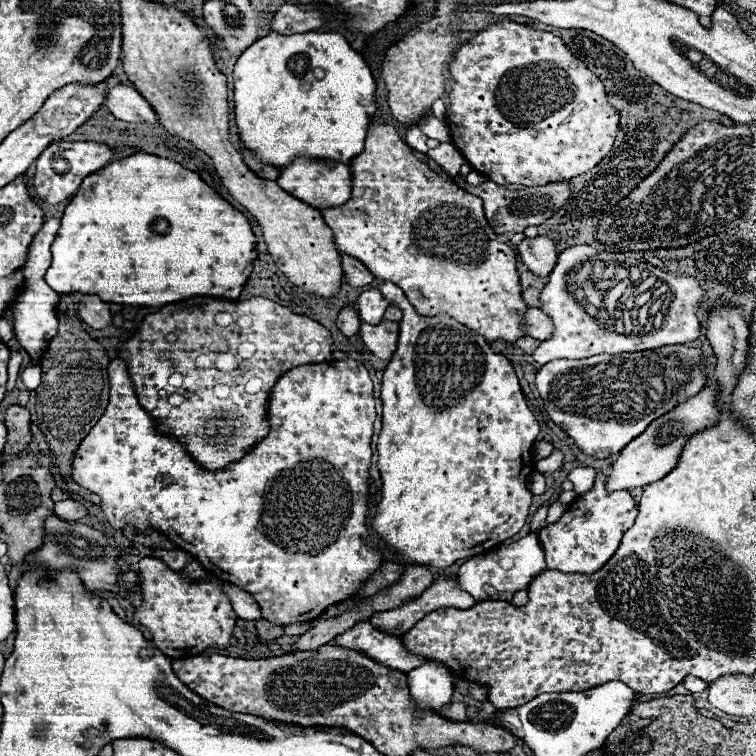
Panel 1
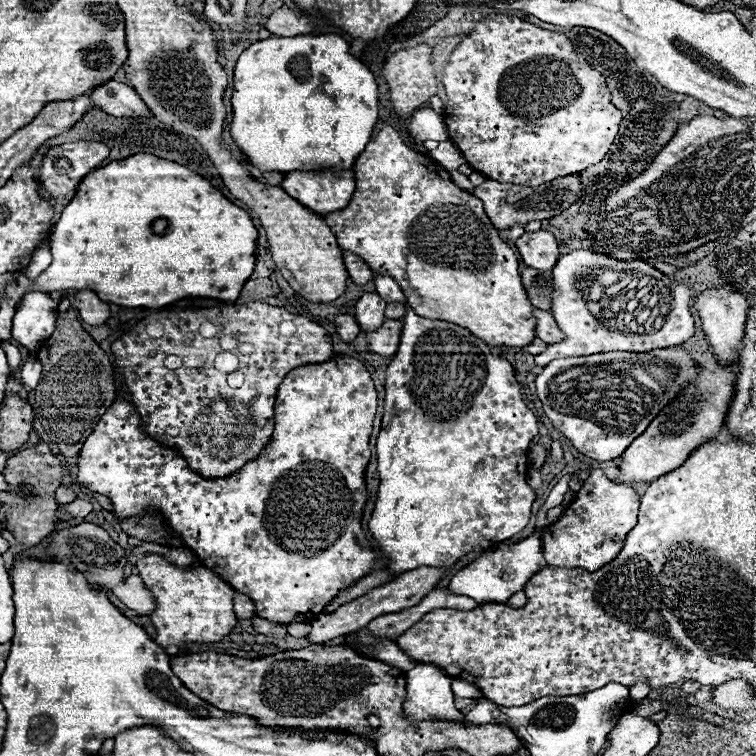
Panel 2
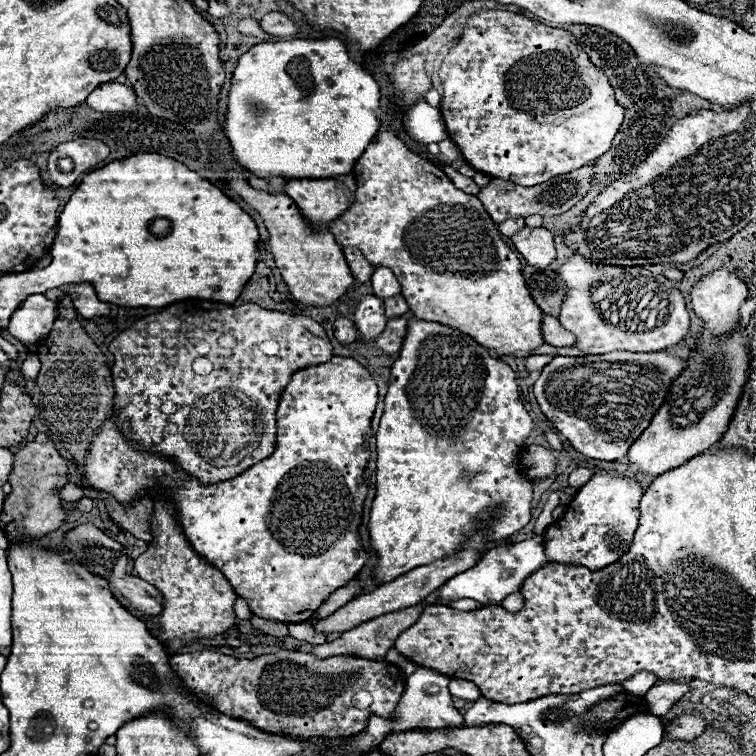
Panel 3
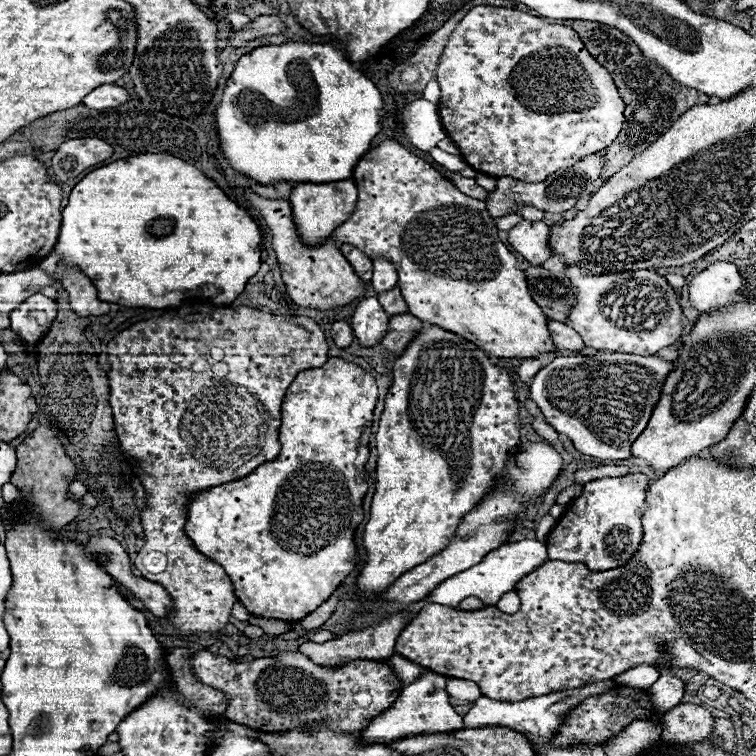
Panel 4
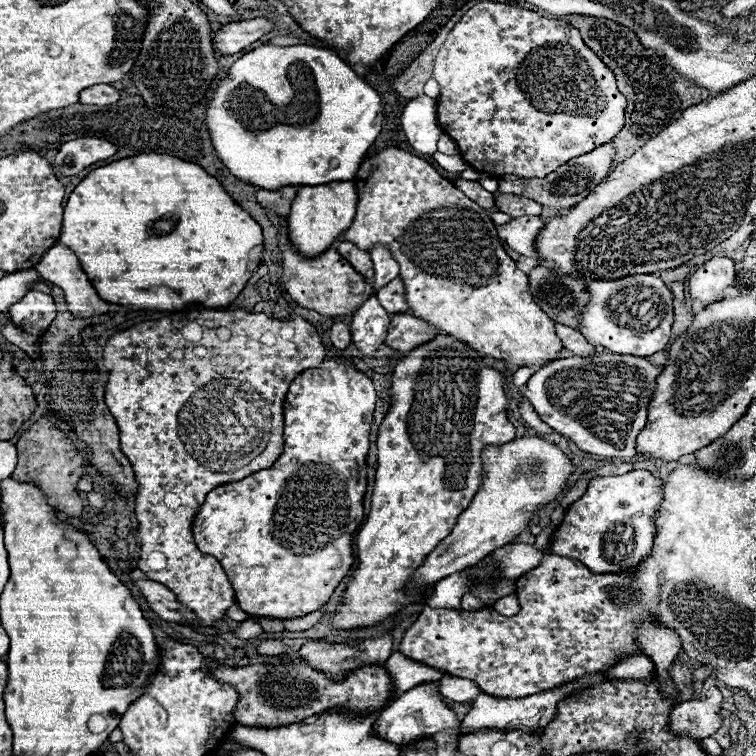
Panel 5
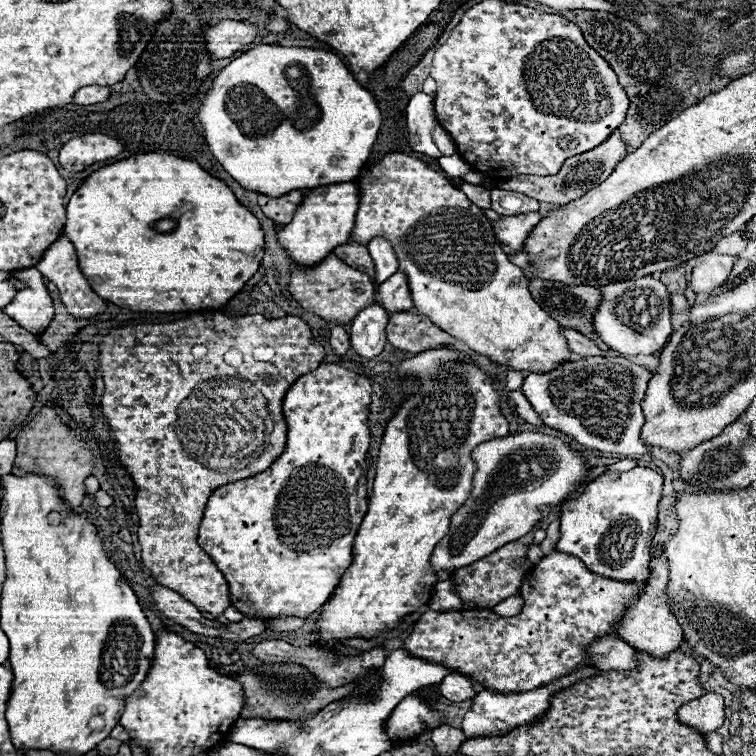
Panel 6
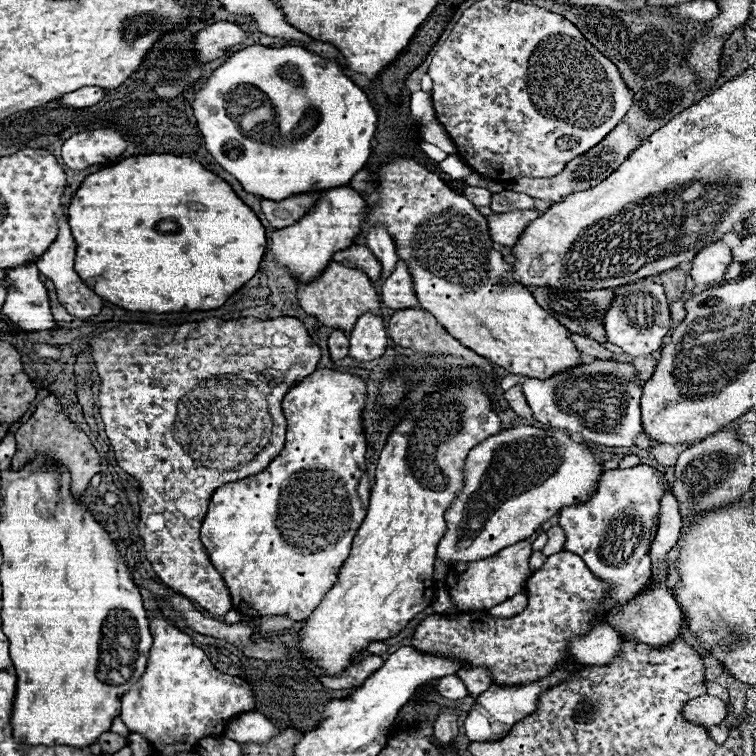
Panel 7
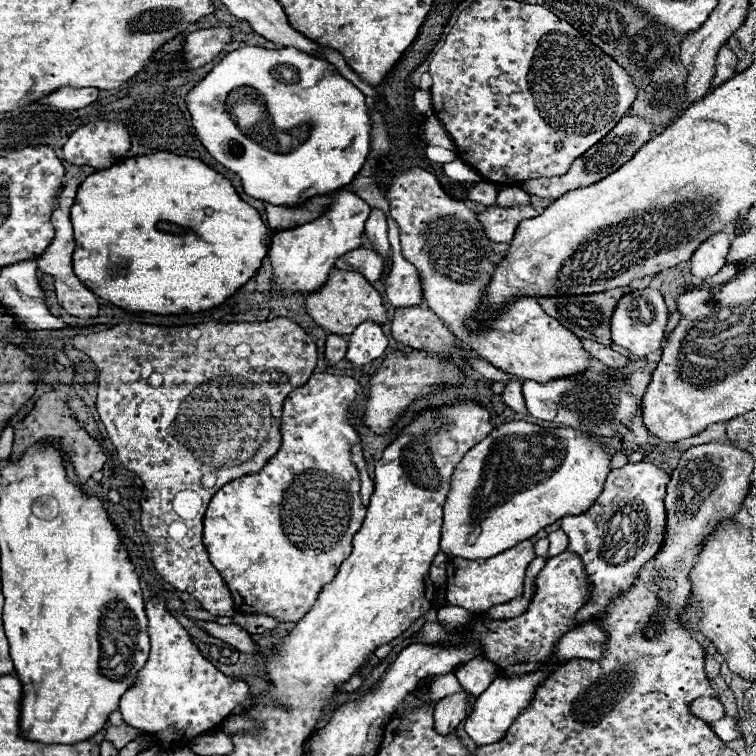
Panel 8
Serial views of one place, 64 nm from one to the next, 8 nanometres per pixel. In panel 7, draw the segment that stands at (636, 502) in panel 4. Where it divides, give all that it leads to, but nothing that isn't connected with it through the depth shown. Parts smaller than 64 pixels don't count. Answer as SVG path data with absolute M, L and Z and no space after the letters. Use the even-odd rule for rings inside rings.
M638 464L624 470L602 474L596 492L582 504L560 510L560 528L566 534L564 550L578 554L600 580L608 582L612 592L606 598L606 610L632 600L642 592L650 578L650 544L656 536L660 498L666 488L666 476L652 466Z

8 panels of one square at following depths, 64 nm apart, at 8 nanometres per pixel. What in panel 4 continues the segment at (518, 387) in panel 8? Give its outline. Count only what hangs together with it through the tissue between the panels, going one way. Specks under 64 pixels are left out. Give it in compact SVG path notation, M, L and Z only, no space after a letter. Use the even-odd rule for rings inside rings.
M534 418L534 420L532 420L532 426L534 426L536 432L538 432L544 440L548 440L550 444L556 444L556 442L558 442L558 432L556 432L550 424L542 422L540 418Z

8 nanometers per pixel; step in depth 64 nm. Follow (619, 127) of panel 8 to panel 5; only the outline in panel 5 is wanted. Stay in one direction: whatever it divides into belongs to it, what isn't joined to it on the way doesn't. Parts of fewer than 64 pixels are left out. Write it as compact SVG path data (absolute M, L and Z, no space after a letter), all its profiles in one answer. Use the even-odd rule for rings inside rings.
M612 142L588 152L588 154L582 154L580 158L574 158L572 162L560 166L558 170L554 170L552 174L548 174L546 178L538 178L538 180L524 180L524 178L518 178L518 176L502 176L498 178L498 190L504 194L504 192L514 192L518 196L526 196L530 200L536 200L538 204L542 206L550 206L550 208L556 208L556 210L562 210L562 208L570 208L574 206L576 202L580 202L582 198L586 198L610 172L610 164L612 164Z

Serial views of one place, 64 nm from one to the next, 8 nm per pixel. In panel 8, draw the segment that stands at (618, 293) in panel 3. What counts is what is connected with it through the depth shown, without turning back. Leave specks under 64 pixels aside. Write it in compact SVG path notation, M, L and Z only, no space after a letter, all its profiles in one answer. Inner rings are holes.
M644 288L624 294L620 302L614 308L614 314L610 318L610 334L612 342L630 350L634 356L644 358L650 352L656 352L660 348L660 342L664 340L664 328L668 322L668 310L664 304L664 296L656 288Z

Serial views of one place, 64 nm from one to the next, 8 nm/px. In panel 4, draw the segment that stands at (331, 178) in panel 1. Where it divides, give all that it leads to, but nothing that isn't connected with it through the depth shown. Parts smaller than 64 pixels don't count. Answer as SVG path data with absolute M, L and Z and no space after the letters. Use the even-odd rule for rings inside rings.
M338 180L338 182L322 182L322 184L310 184L310 182L300 182L292 188L292 210L296 214L296 226L300 226L300 236L304 242L316 244L324 242L324 238L332 236L332 230L348 218L352 212L352 206L356 204L356 186L354 182L348 180Z

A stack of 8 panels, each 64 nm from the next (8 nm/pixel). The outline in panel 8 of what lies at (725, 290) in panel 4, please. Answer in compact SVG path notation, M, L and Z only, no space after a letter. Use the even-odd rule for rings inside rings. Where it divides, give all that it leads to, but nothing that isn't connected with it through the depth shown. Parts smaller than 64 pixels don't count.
M724 232L714 234L714 238L708 238L692 256L692 274L698 280L706 280L714 274L718 274L724 264L730 250L728 236Z

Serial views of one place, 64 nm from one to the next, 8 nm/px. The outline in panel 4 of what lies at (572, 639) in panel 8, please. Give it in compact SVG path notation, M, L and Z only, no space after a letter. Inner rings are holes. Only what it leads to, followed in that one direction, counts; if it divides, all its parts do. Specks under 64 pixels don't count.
M636 666L636 670L628 670L628 674L622 674L620 678L614 678L618 686L636 688L636 690L648 690L658 680L658 670L654 666Z

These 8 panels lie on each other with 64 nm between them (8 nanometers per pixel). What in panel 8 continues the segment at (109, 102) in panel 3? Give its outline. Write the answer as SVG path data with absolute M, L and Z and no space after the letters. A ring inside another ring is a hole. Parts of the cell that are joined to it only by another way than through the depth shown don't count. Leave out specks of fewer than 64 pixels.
M78 88L78 90L56 90L56 94L50 94L44 102L40 104L50 104L50 106L64 106L64 110L72 108L84 108L96 102L98 90L96 88Z

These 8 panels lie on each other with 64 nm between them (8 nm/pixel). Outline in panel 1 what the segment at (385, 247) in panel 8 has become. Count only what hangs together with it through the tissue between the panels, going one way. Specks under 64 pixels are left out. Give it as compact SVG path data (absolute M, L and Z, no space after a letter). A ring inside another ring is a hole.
M380 282L380 290L384 290L384 298L388 298L388 302L392 306L398 306L404 312L404 316L400 320L398 348L396 348L394 356L390 358L390 364L384 370L382 390L380 390L382 432L378 436L378 468L380 468L384 486L382 486L382 500L378 504L378 514L372 522L372 528L398 554L398 560L400 560L402 566L414 566L418 562L418 564L430 564L430 566L436 566L436 568L446 568L460 558L480 556L482 550L492 550L494 546L502 544L504 540L512 538L514 534L518 534L522 530L526 516L528 516L530 502L532 502L528 482L530 482L530 476L534 472L532 446L536 444L536 438L540 434L540 426L538 426L534 414L530 412L530 408L526 404L526 398L522 394L514 366L510 364L510 360L506 356L494 354L484 336L472 332L470 328L456 322L448 314L438 314L438 316L432 316L432 318L420 316L412 308L412 304L404 296L404 292L398 286L394 286L392 282Z

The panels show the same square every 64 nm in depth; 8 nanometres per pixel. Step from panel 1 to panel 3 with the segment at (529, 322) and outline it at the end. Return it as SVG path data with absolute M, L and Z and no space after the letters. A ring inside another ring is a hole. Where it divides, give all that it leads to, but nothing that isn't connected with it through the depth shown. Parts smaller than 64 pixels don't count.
M544 314L544 318L542 318L542 336L544 336L544 342L548 342L556 348L574 344L574 336L560 326L558 318L548 316L548 314Z

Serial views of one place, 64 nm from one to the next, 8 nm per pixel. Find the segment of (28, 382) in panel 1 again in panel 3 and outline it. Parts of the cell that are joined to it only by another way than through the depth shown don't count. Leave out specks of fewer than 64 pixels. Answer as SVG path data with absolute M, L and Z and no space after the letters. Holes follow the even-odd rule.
M30 354L24 364L22 364L22 374L30 380L30 382L36 382L38 378L38 372L40 372L40 360L36 354Z

